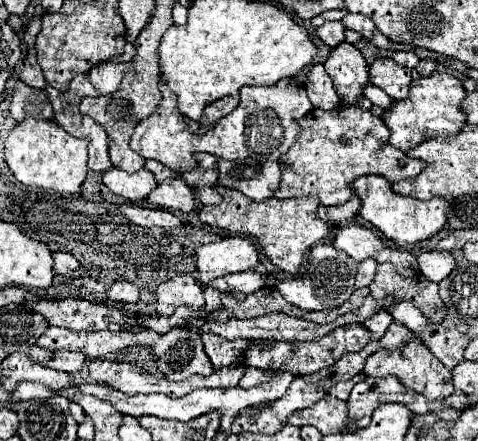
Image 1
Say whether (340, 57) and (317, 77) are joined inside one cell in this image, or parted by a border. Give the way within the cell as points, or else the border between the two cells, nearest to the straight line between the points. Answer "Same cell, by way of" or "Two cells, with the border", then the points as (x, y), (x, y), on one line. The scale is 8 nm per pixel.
Two cells, with the border (323, 64), (326, 73), (328, 73), (330, 79), (332, 79), (334, 89), (336, 90), (336, 93), (338, 93), (338, 95), (340, 96), (342, 103)

